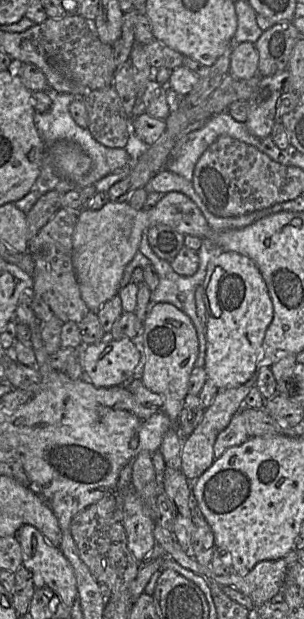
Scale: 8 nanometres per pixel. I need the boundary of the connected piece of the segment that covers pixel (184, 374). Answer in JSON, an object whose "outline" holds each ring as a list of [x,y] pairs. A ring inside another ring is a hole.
{"outline":[[[149,302],[147,307],[147,315],[144,321],[144,350],[146,355],[146,363],[142,374],[142,382],[150,391],[160,394],[164,398],[161,409],[168,416],[172,423],[172,427],[166,432],[160,447],[164,462],[167,468],[181,470],[182,467],[182,449],[184,440],[180,434],[179,415],[183,408],[185,397],[188,394],[188,382],[195,362],[199,354],[199,340],[197,331],[192,320],[176,306],[160,302]]]}

